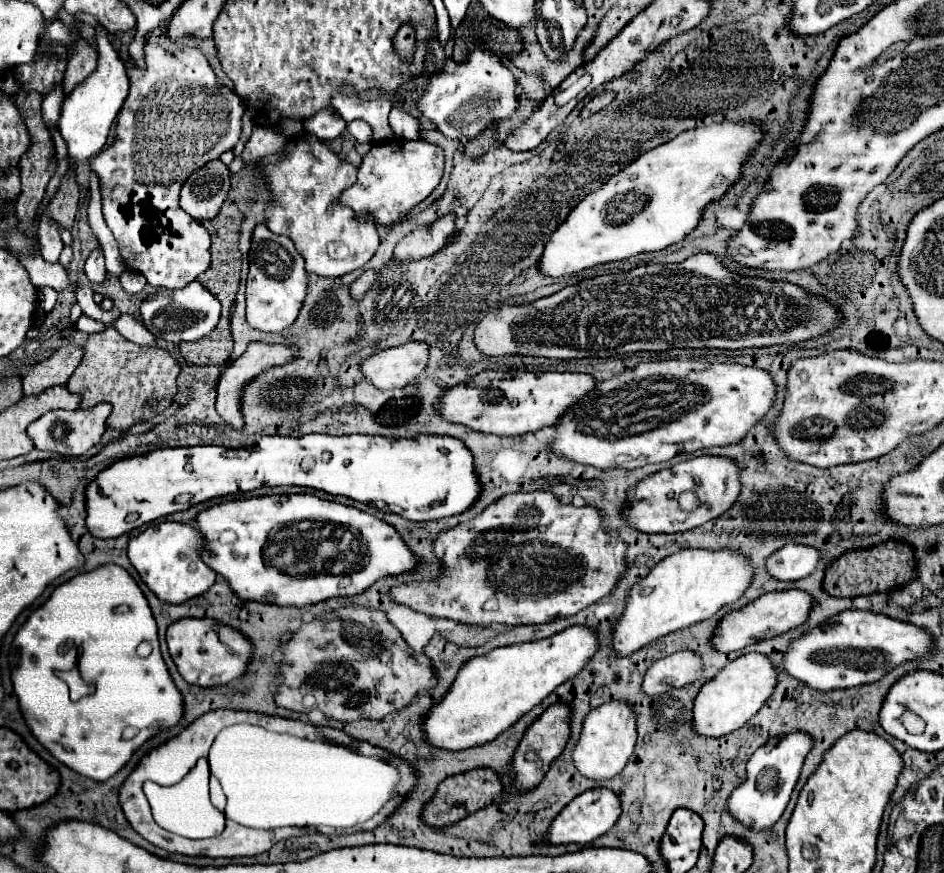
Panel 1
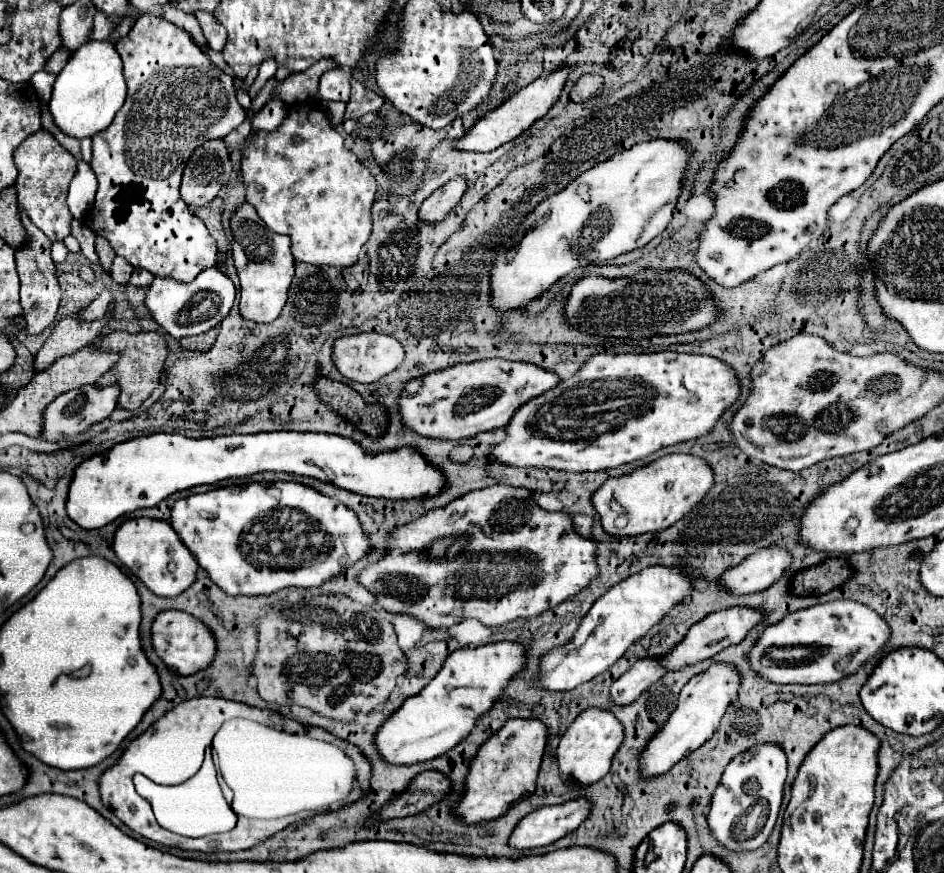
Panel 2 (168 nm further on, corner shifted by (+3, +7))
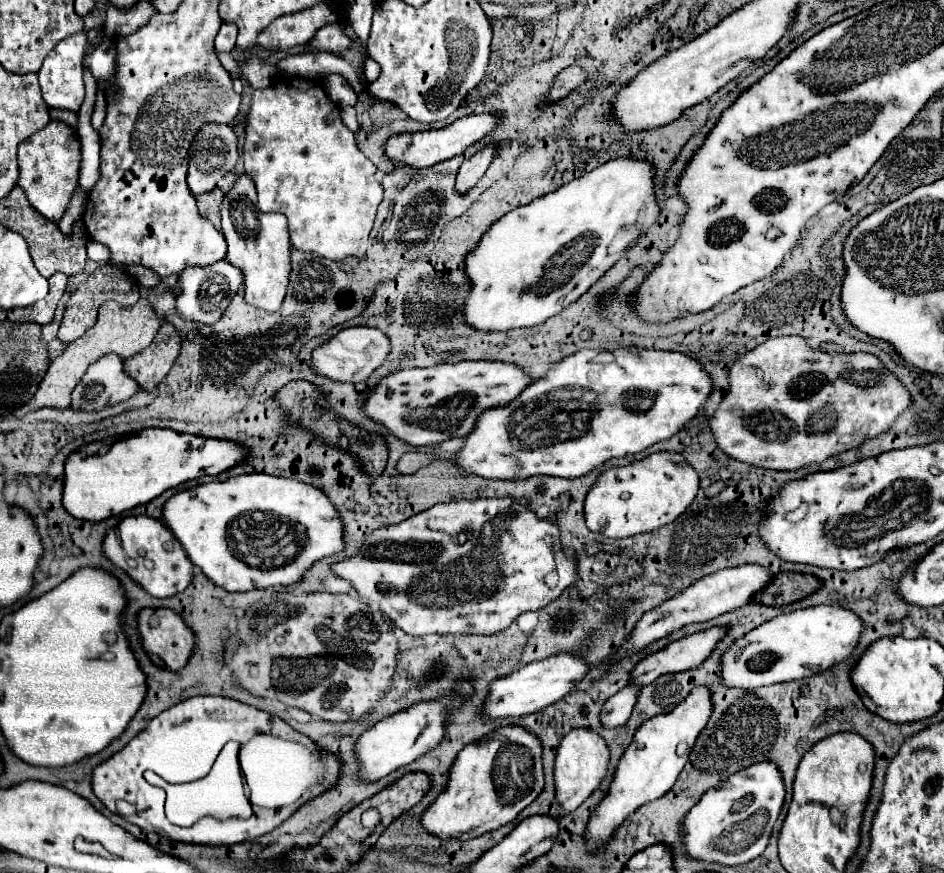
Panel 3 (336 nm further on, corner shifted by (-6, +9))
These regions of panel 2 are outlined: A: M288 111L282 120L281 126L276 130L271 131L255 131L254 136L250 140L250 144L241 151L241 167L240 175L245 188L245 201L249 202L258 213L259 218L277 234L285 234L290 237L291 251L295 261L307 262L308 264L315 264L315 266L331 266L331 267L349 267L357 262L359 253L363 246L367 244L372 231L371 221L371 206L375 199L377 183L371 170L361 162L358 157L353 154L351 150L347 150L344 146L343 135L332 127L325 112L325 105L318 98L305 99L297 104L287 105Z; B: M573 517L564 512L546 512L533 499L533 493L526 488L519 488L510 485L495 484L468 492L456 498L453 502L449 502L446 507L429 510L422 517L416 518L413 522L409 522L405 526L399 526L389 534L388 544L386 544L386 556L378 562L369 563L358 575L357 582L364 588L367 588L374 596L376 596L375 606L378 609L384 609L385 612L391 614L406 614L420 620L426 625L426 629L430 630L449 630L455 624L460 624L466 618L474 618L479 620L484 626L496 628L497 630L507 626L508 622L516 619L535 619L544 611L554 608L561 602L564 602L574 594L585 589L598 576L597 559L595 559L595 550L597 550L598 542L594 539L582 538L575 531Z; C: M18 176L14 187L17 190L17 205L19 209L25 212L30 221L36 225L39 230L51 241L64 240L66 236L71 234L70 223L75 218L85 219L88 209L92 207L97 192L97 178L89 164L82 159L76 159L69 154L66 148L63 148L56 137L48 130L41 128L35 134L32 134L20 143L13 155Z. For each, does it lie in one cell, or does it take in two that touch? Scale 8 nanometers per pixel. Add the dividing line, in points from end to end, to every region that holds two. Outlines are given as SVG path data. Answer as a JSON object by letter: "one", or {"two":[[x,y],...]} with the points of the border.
{"A":"one","B":"one","C":{"two":[[77,159],[75,172],[69,181],[66,196],[69,212],[74,218]]}}

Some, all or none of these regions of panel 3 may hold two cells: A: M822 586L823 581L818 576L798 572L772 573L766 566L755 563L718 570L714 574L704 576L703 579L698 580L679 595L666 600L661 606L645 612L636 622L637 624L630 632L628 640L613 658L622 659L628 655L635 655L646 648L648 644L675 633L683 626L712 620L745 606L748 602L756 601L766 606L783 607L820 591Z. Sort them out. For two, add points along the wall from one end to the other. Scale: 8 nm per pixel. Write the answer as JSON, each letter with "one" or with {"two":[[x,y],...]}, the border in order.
{"A":{"two":[[774,573],[770,582],[753,597],[754,600]]}}

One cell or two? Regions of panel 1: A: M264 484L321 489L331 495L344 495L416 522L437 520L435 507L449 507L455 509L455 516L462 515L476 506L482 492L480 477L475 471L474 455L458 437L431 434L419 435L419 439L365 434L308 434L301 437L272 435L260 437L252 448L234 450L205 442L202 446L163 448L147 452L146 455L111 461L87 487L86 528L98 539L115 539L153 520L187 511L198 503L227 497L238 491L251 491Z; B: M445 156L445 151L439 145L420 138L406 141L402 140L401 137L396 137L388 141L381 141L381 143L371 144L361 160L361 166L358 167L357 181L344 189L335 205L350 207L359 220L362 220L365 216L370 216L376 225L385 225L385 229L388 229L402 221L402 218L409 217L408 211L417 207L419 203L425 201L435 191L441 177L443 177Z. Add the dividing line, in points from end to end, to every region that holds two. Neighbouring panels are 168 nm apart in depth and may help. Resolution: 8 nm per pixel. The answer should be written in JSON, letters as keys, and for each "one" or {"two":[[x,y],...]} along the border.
{"A":"one","B":"one"}

